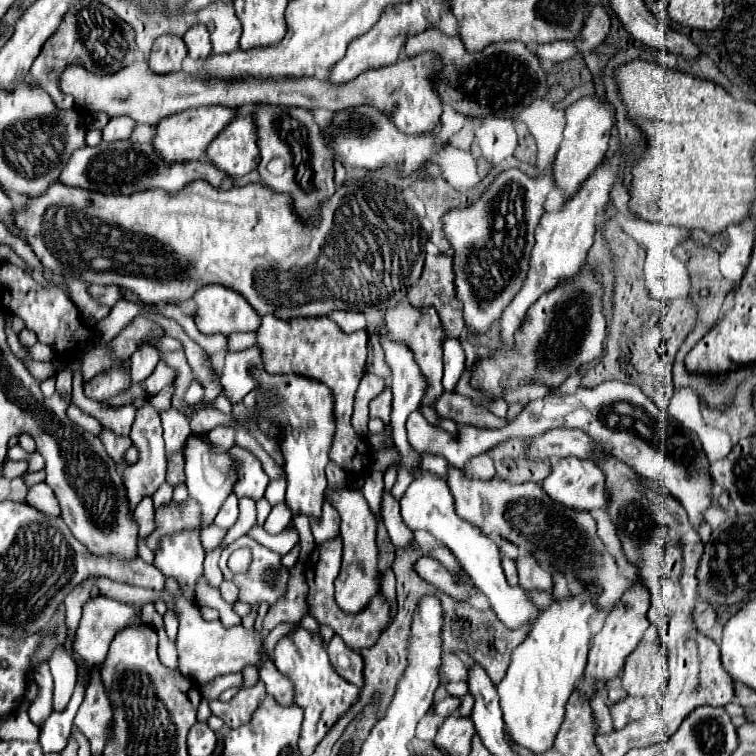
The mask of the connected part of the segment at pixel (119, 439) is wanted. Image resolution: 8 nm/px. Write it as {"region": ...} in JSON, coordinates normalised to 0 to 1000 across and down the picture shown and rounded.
{"region":[[[136,563],[134,574],[131,574],[131,582],[136,585],[139,598],[163,619],[165,616],[163,614],[163,601],[173,590],[173,579],[171,577],[157,577],[157,574],[152,574],[152,571],[147,571],[144,566]]]}

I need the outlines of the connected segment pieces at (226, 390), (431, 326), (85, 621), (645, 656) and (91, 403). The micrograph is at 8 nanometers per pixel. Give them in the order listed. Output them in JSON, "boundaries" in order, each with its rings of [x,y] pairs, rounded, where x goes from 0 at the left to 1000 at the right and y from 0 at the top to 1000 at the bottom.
{"boundaries":[[[[340,458],[300,468],[298,474],[298,484],[292,489],[292,508],[295,521],[308,537],[316,534],[324,526],[324,521],[329,521],[337,513],[335,500],[329,500],[329,484],[348,487],[345,466],[340,466]]],[[[530,402],[522,405],[520,410],[512,410],[507,415],[507,426],[509,426],[509,437],[512,437],[512,447],[528,455],[536,455],[544,466],[546,474],[552,479],[552,484],[557,487],[557,495],[565,505],[565,516],[557,526],[557,537],[567,537],[573,540],[575,532],[581,529],[581,524],[586,521],[586,511],[583,511],[583,500],[586,500],[586,452],[589,452],[589,437],[583,429],[583,421],[578,418],[578,413],[573,407],[546,407],[541,402]]],[[[128,788],[128,791],[120,791],[112,802],[110,802],[110,817],[107,817],[107,825],[104,825],[104,833],[102,833],[102,847],[99,847],[99,865],[102,870],[107,870],[110,876],[110,886],[112,886],[112,907],[118,905],[118,897],[120,897],[120,889],[134,881],[134,876],[139,873],[139,865],[144,860],[149,841],[155,836],[160,836],[163,831],[168,831],[180,817],[180,806],[177,802],[165,799],[165,796],[157,796],[147,788]]],[[[848,849],[827,873],[821,907],[832,921],[874,921],[882,910],[882,870],[872,852]]],[[[107,471],[93,480],[97,489],[97,524],[94,524],[94,532],[99,537],[104,537],[110,545],[128,553],[131,558],[139,558],[139,563],[144,563],[147,569],[160,569],[160,574],[171,574],[173,561],[179,556],[181,537],[168,534],[168,537],[160,537],[160,540],[142,540],[139,534],[128,532],[128,529],[112,526],[112,521],[110,521],[111,505],[104,487],[106,479]]]]}

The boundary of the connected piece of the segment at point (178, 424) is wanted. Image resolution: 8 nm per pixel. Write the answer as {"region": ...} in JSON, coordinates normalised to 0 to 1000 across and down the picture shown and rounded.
{"region":[[[230,540],[213,544],[212,553],[218,585],[218,603],[222,610],[242,590],[254,570],[245,549]]]}

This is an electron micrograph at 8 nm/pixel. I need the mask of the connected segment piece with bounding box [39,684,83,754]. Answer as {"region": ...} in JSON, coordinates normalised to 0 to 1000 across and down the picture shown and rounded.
{"region":[[[102,905],[99,907],[99,918],[97,918],[91,934],[86,937],[86,942],[70,942],[62,950],[62,955],[54,963],[54,974],[52,974],[57,995],[78,997],[81,989],[89,987],[91,971],[94,971],[94,960],[97,960],[97,950],[99,950],[99,942],[102,942],[107,926],[110,926],[110,907]]]}

